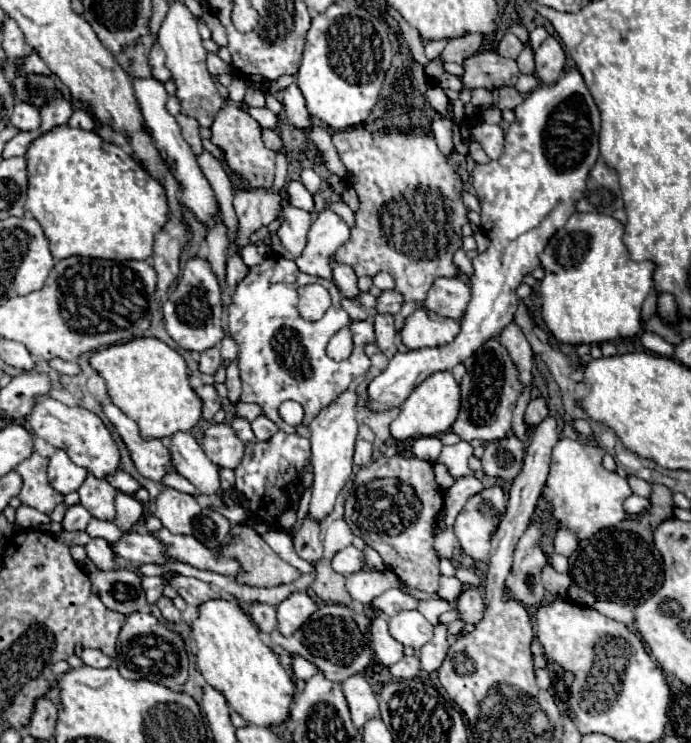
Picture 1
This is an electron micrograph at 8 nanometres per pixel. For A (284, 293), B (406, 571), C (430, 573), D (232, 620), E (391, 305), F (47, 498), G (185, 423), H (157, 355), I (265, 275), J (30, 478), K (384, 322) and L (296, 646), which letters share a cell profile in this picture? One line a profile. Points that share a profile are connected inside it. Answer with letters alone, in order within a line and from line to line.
A I
B C
D
E
F J
G H
K
L

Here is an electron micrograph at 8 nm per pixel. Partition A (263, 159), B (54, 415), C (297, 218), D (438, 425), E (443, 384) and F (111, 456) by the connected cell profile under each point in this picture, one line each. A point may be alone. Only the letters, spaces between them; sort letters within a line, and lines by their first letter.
A
B F
C
D E

